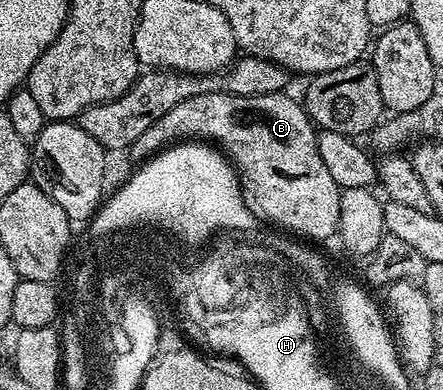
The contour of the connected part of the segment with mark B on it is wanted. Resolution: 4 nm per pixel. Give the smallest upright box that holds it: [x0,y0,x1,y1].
[128,90,342,241]

